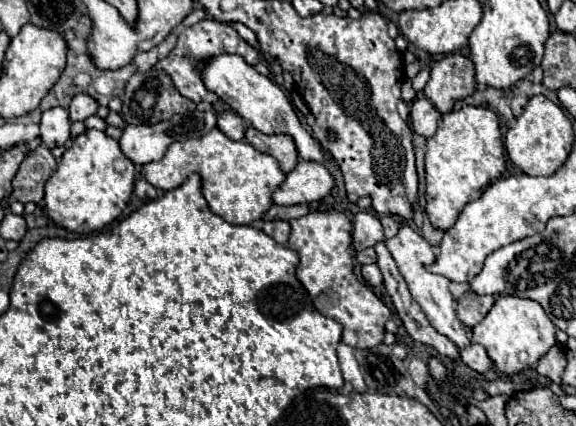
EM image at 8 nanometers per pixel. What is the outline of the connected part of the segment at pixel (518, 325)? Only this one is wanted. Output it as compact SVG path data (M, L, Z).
M498 295L488 315L472 327L472 341L486 349L488 357L494 361L494 367L502 375L514 375L534 367L538 359L556 345L556 327L540 303L516 295Z

